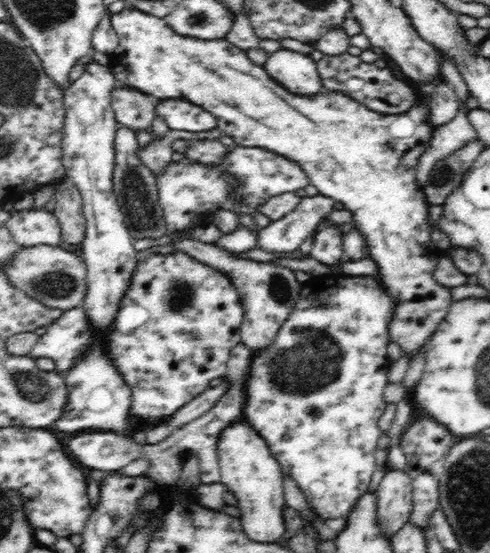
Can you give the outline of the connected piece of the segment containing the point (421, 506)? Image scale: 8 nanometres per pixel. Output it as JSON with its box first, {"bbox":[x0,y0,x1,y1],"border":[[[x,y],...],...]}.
{"bbox":[409,471,439,530],"border":[[[422,471],[413,474],[412,484],[413,507],[409,522],[423,530],[430,524],[430,512],[439,506],[438,479],[430,471]]]}

